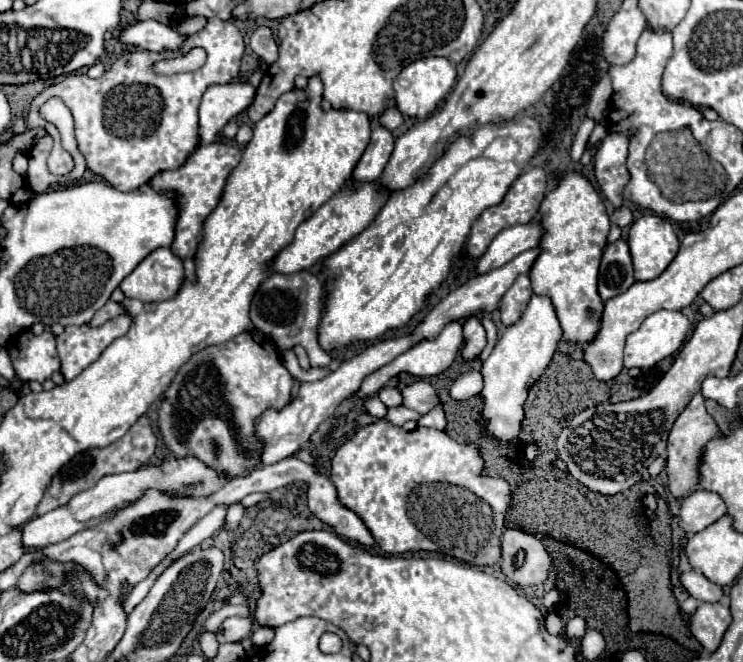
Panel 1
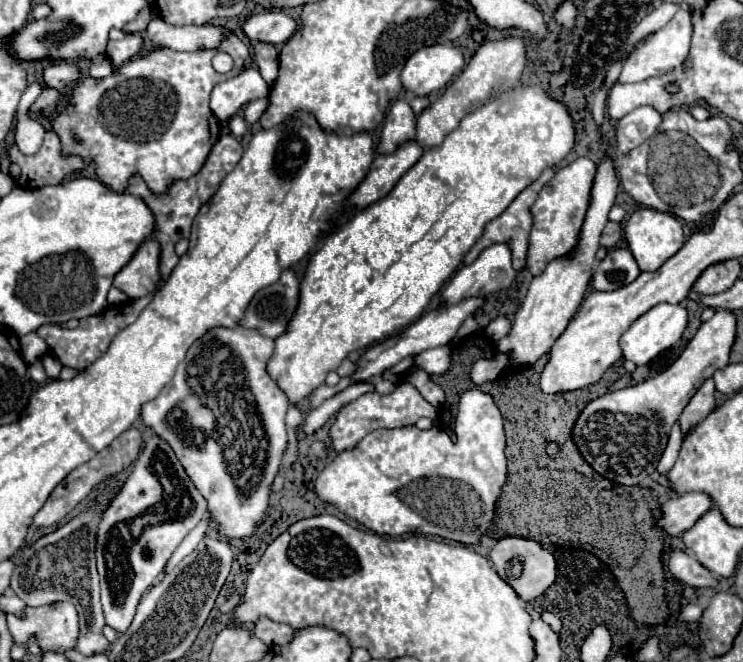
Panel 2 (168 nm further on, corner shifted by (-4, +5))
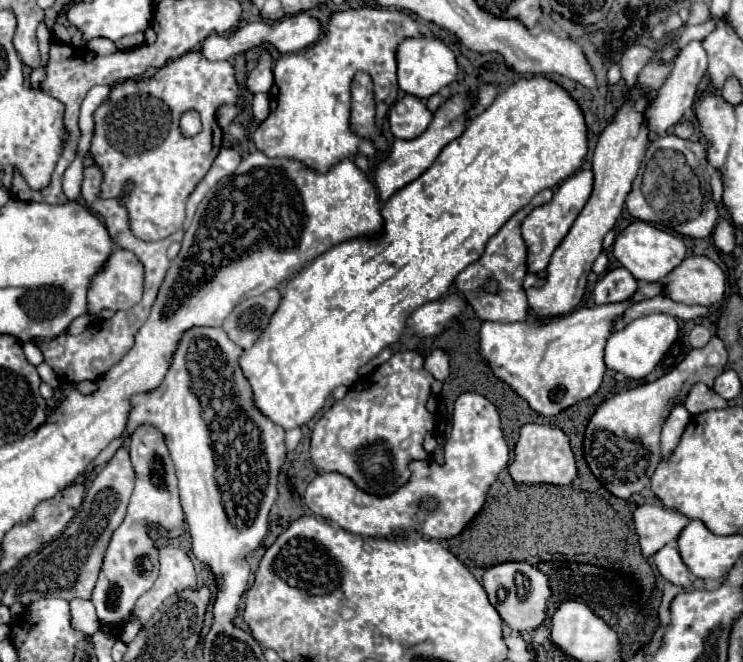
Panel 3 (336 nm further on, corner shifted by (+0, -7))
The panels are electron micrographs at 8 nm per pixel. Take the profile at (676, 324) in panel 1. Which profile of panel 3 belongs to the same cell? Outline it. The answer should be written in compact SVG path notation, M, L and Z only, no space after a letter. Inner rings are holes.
M667 314L641 316L641 318L633 320L633 322L629 322L621 332L615 332L607 340L607 346L605 346L605 364L607 364L607 368L611 368L615 372L621 372L627 378L641 380L649 372L655 370L655 366L659 364L659 360L663 358L663 354L677 340L677 336L679 336L679 326L677 326L677 320L673 316L667 316Z

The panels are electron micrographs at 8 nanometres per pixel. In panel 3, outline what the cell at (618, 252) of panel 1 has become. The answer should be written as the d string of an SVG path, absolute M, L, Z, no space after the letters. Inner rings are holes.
M613 268L605 272L599 282L593 288L593 300L595 304L611 304L611 302L623 302L629 296L633 296L637 290L637 280L631 276L625 268Z

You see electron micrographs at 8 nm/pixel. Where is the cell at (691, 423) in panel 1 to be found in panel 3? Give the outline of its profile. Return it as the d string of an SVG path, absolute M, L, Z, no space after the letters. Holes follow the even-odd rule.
M699 382L699 384L695 384L695 386L691 388L691 392L689 392L687 400L685 400L685 408L687 408L687 412L689 412L691 416L697 416L697 414L703 414L703 412L713 410L713 408L717 406L717 400L721 400L721 404L727 406L727 402L725 402L721 396L719 396L719 398L715 398L715 396L717 396L717 394L715 394L707 384Z

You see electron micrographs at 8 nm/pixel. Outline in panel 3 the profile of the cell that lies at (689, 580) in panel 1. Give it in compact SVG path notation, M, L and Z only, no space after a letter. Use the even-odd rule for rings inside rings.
M667 544L663 546L657 554L655 554L655 566L657 570L661 572L661 576L675 584L675 586L681 586L681 588L691 588L695 578L693 574L687 570L687 566L683 564L681 556L679 556L679 550L675 544Z

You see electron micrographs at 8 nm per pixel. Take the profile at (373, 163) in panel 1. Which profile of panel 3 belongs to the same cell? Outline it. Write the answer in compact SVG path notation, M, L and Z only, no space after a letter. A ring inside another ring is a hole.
M405 94L389 110L391 134L399 140L413 140L425 132L433 114L425 108L423 100Z

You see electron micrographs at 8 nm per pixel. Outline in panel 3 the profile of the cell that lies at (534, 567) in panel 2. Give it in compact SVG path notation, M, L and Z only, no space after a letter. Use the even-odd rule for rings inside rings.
M503 562L497 566L491 566L483 574L483 586L489 594L491 604L499 610L503 622L515 630L533 630L537 628L547 614L547 600L551 598L551 588L549 588L549 578L535 566L527 562ZM507 588L507 598L503 602L497 600L497 590Z

